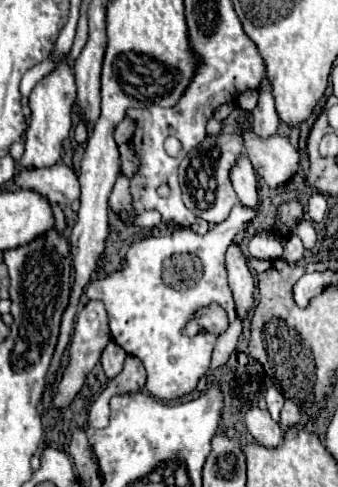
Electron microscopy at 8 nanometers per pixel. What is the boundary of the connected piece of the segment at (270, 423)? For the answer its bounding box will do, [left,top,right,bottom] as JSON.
[246,407,282,447]

